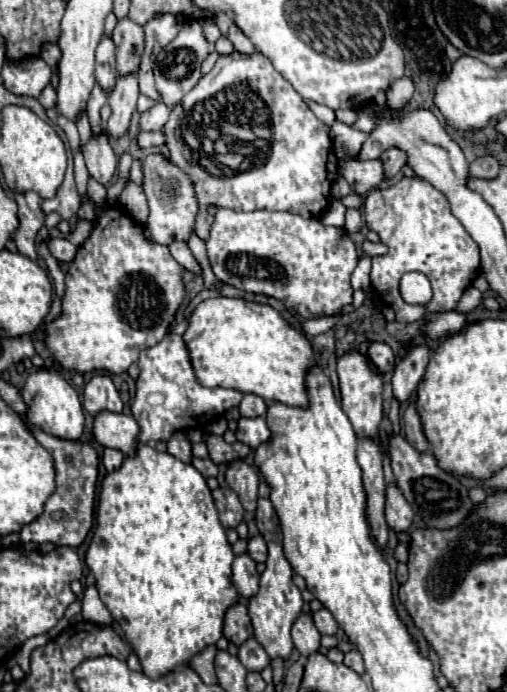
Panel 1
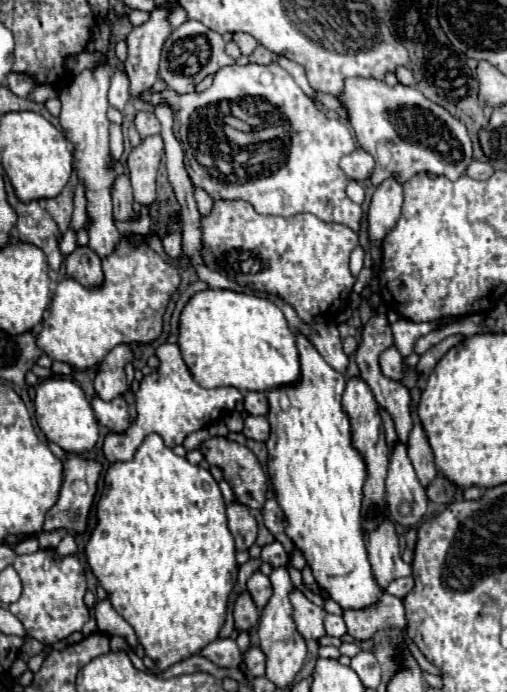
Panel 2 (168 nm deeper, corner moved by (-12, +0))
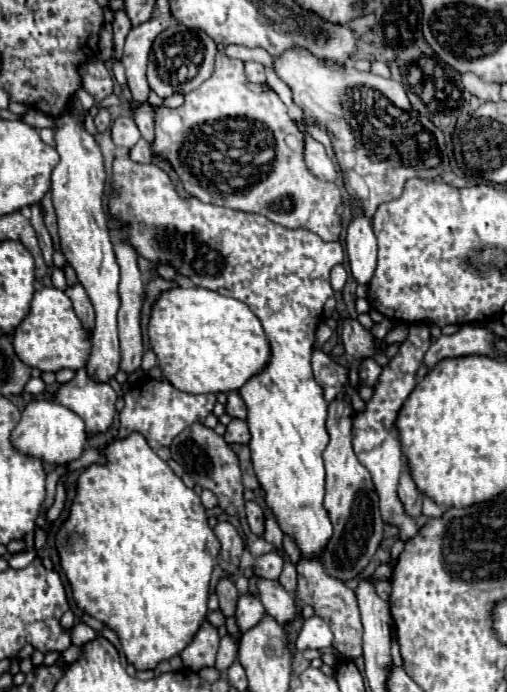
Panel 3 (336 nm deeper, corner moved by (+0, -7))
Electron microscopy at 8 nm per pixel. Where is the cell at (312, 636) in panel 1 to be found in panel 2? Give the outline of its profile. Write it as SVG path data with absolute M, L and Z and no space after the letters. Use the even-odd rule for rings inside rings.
M294 590L290 594L290 600L294 604L294 622L296 622L298 632L306 640L320 640L322 636L326 636L326 630L324 630L326 610L322 606L314 604L300 590Z

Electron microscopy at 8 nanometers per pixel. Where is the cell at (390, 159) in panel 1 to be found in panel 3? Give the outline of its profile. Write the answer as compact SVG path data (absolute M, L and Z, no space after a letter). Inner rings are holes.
M358 215L352 219L346 233L346 251L350 259L352 277L360 285L368 285L376 269L376 235L372 231L372 219Z

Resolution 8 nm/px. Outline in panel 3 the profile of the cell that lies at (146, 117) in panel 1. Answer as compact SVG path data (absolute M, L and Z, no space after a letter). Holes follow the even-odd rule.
M124 115L124 117L118 117L114 123L112 123L112 141L116 147L134 147L140 139L140 131L134 123L134 119L130 115Z

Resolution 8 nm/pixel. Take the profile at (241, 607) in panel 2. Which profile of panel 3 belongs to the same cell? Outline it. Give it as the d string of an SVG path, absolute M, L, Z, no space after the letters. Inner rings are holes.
M222 577L216 585L216 595L218 595L220 611L224 613L224 617L232 617L236 611L236 601L238 601L238 591L234 581L230 577Z

